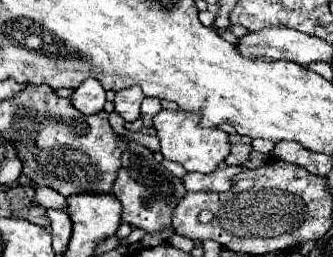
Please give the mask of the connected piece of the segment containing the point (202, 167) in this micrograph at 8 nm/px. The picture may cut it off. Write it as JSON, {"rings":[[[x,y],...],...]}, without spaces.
{"rings":[[[160,110],[154,116],[152,128],[156,130],[156,136],[160,140],[160,152],[164,154],[164,158],[184,166],[186,172],[210,174],[218,168],[218,164],[228,156],[230,150],[228,134],[218,128],[200,128],[198,116],[186,114],[182,110]]]}

